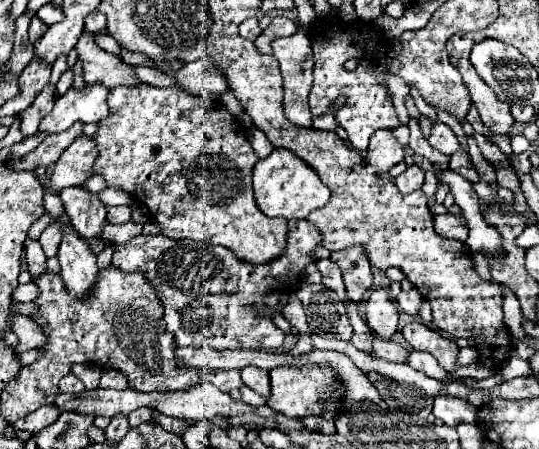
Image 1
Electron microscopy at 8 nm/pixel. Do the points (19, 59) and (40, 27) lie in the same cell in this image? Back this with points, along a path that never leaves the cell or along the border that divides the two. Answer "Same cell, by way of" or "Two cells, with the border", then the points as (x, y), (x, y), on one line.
Two cells, with the border (33, 15), (28, 30), (29, 42), (31, 42), (31, 44), (33, 45)

